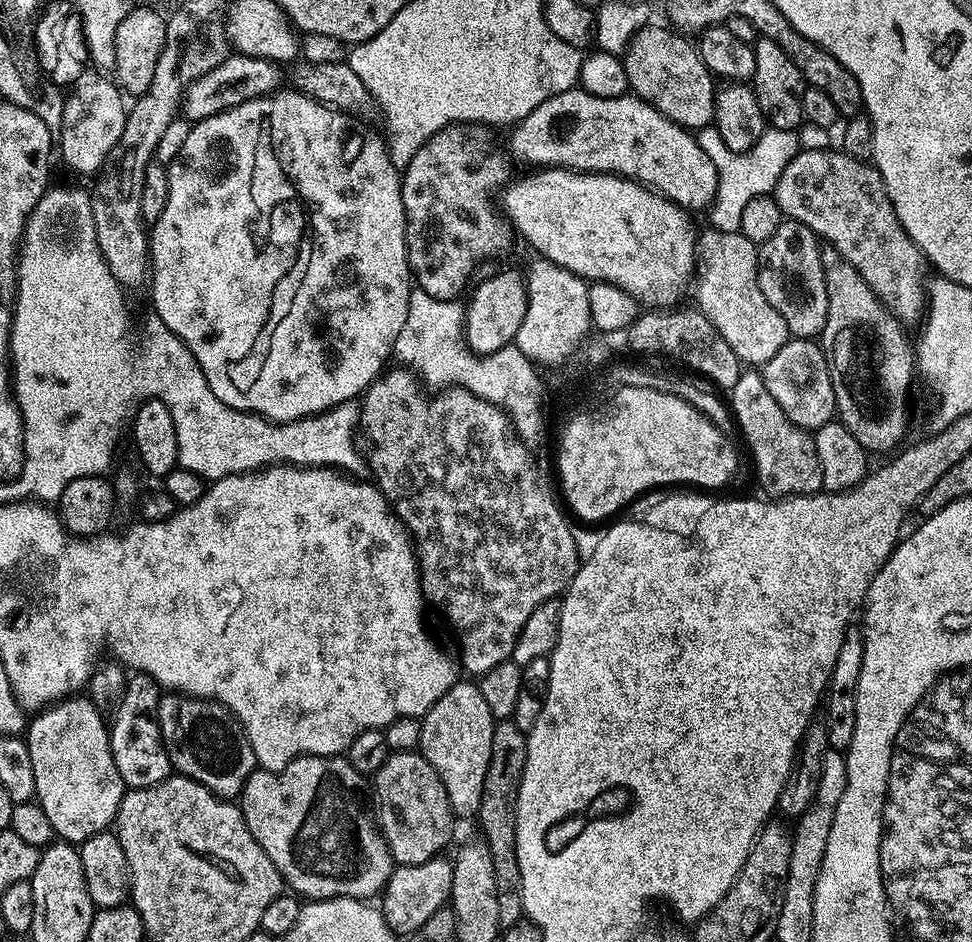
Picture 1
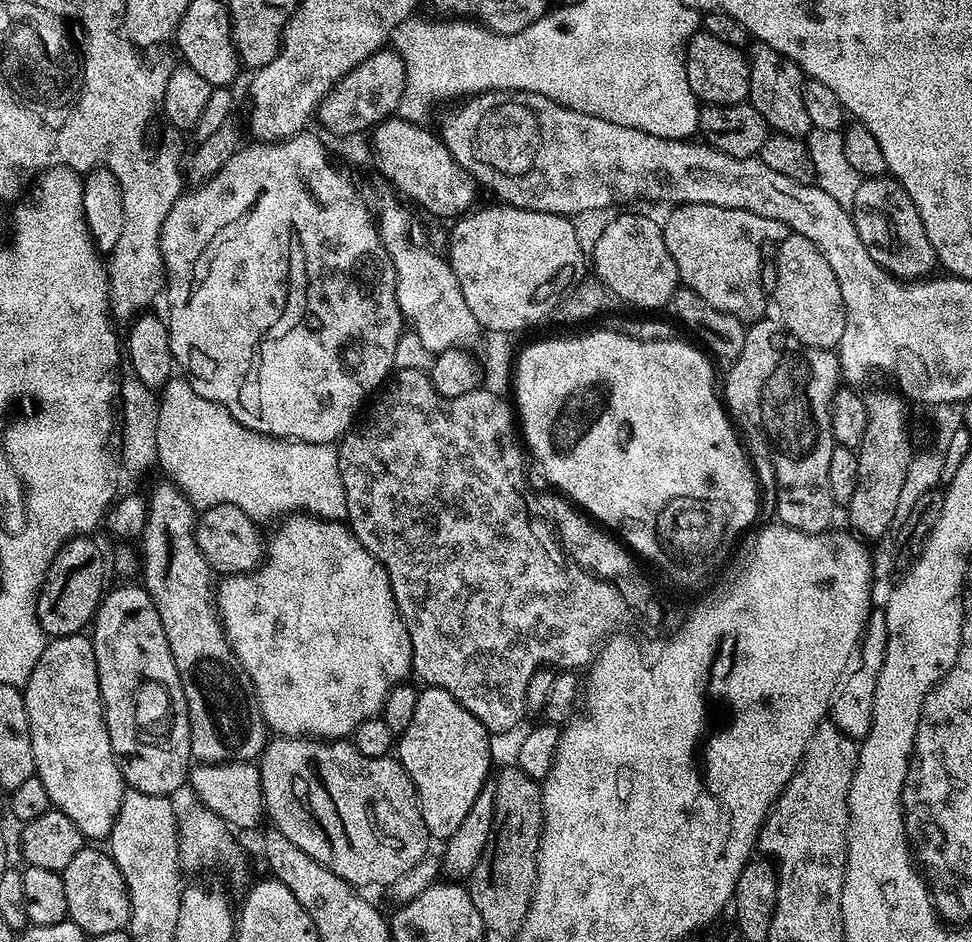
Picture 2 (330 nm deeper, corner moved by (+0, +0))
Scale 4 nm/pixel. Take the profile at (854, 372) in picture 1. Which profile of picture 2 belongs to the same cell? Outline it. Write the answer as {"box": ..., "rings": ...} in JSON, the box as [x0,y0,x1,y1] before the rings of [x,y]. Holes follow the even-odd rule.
{"box":[846,390,914,542],"rings":[[[895,390],[872,392],[864,396],[866,406],[866,434],[856,452],[858,458],[858,486],[854,498],[846,505],[851,531],[857,537],[875,542],[891,527],[894,510],[898,507],[902,482],[914,457],[912,440],[908,437],[908,408],[903,396]]]}

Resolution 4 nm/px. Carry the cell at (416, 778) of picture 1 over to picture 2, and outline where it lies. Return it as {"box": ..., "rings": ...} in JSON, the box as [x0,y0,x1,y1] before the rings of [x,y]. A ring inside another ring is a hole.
{"box":[258,736,430,890],"rings":[[[281,736],[269,739],[258,757],[264,811],[274,828],[290,838],[298,850],[310,855],[345,882],[364,890],[367,884],[391,886],[410,866],[429,855],[430,837],[416,797],[416,787],[391,755],[366,758],[347,739],[322,740],[303,736]]]}

